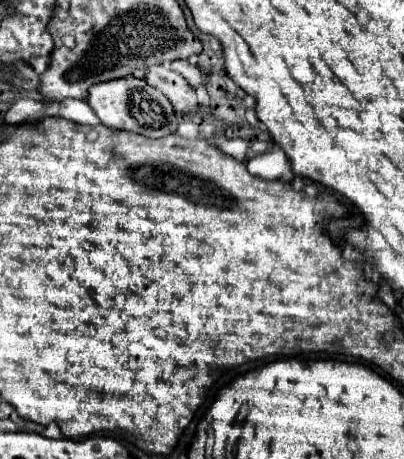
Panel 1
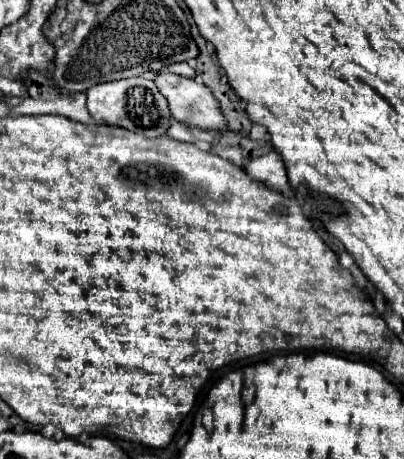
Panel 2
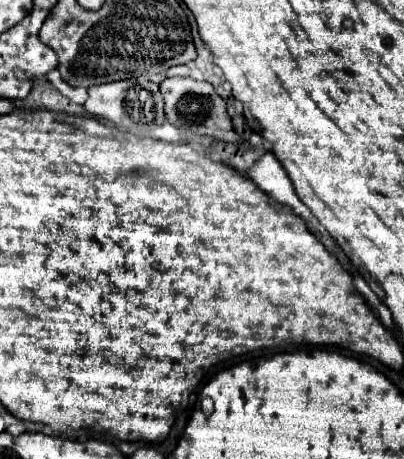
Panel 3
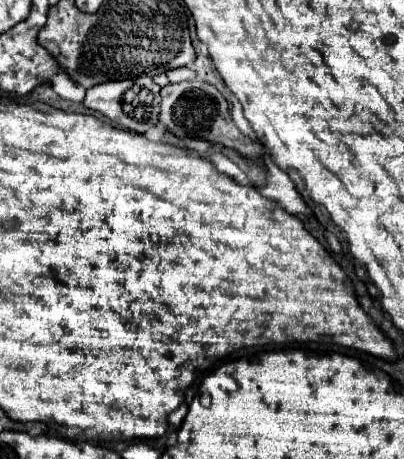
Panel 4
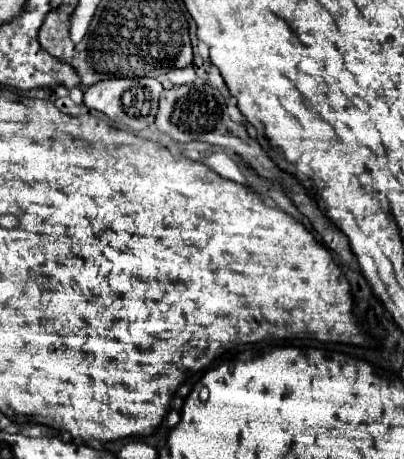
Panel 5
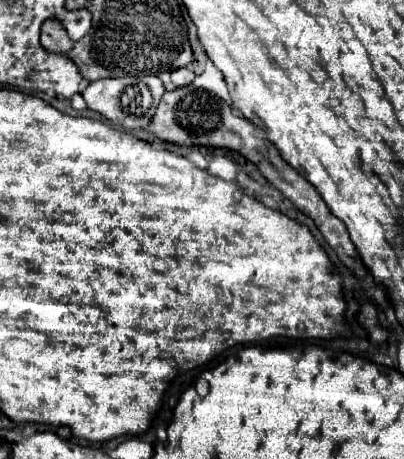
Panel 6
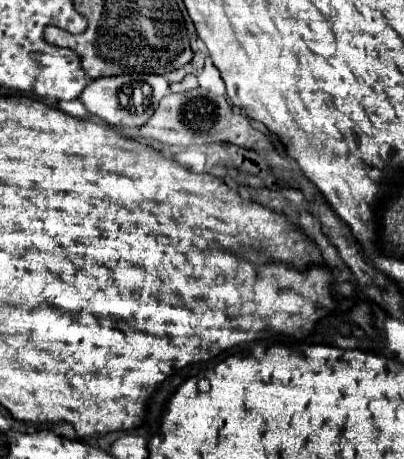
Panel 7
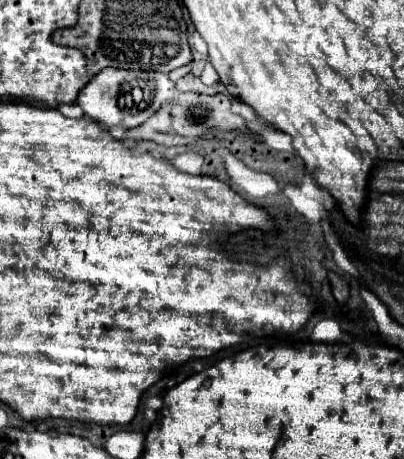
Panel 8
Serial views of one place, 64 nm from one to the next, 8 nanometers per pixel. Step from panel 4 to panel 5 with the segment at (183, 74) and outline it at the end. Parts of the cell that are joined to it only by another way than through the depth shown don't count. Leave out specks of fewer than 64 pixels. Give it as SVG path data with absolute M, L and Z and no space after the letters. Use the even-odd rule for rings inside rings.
M180 68L174 69L172 72L168 72L168 78L172 84L188 84L188 82L194 82L196 74L194 74L194 68Z

